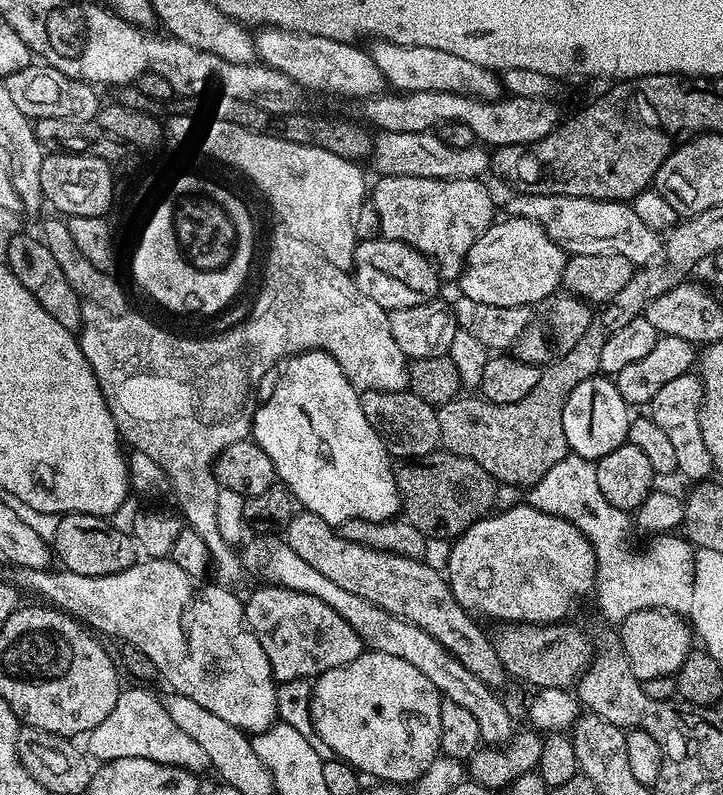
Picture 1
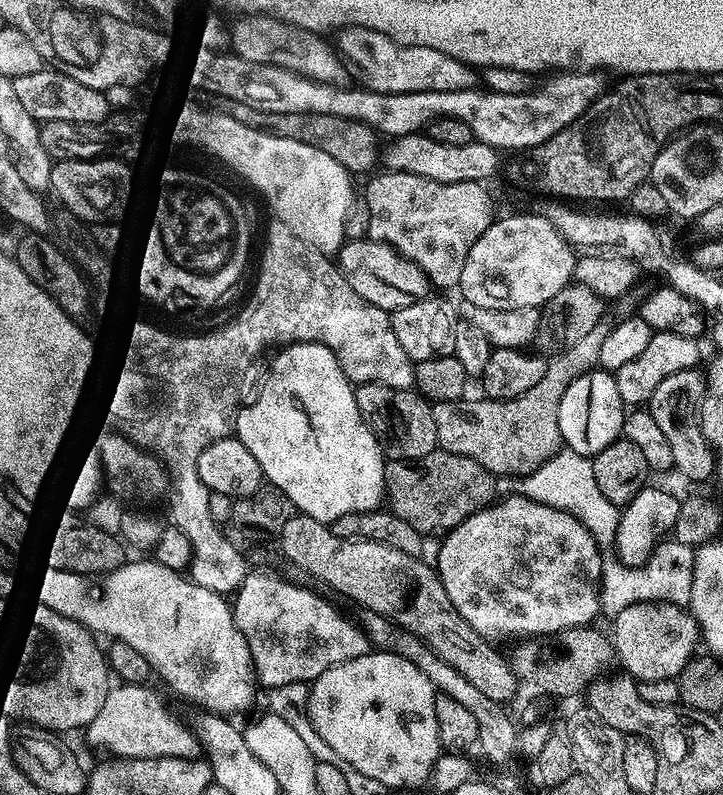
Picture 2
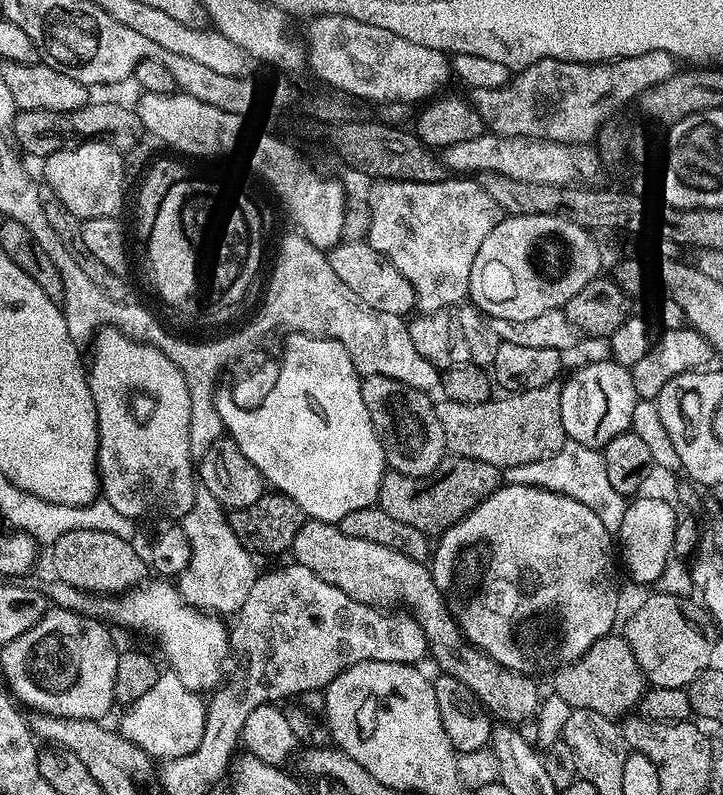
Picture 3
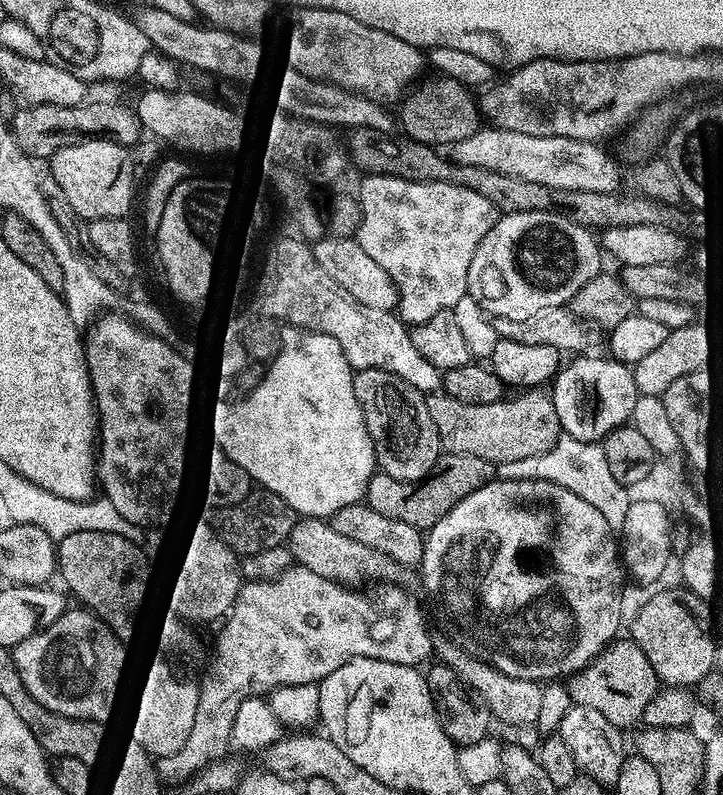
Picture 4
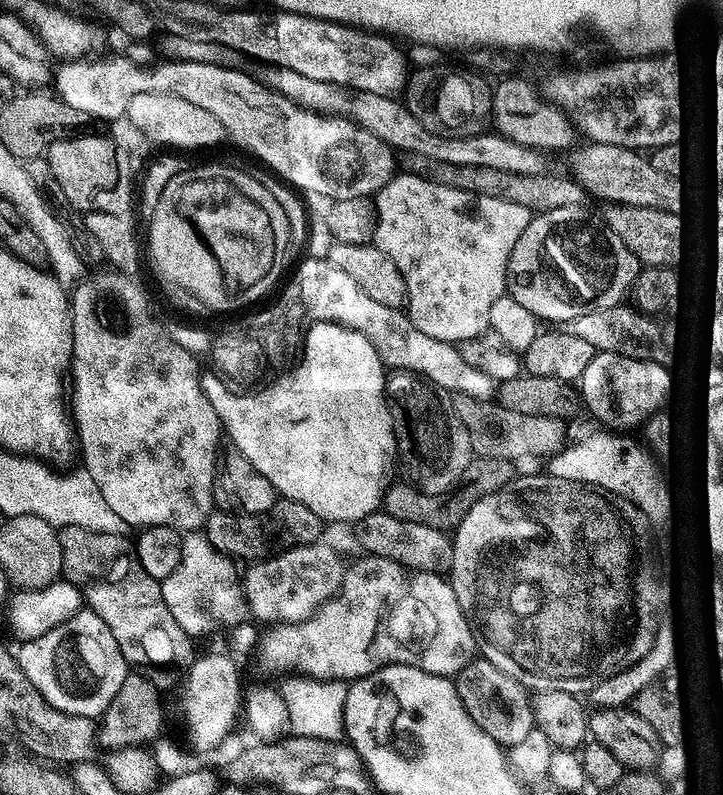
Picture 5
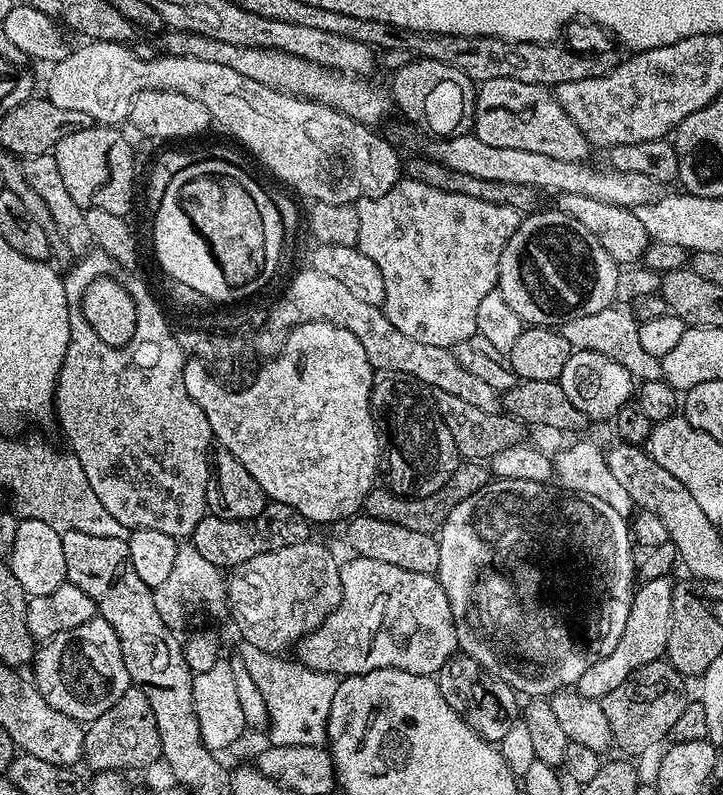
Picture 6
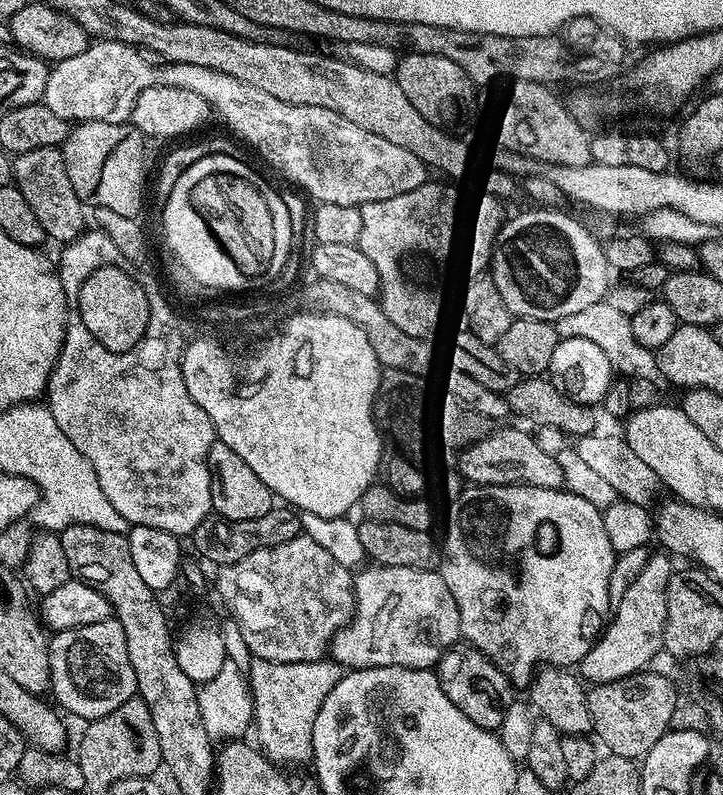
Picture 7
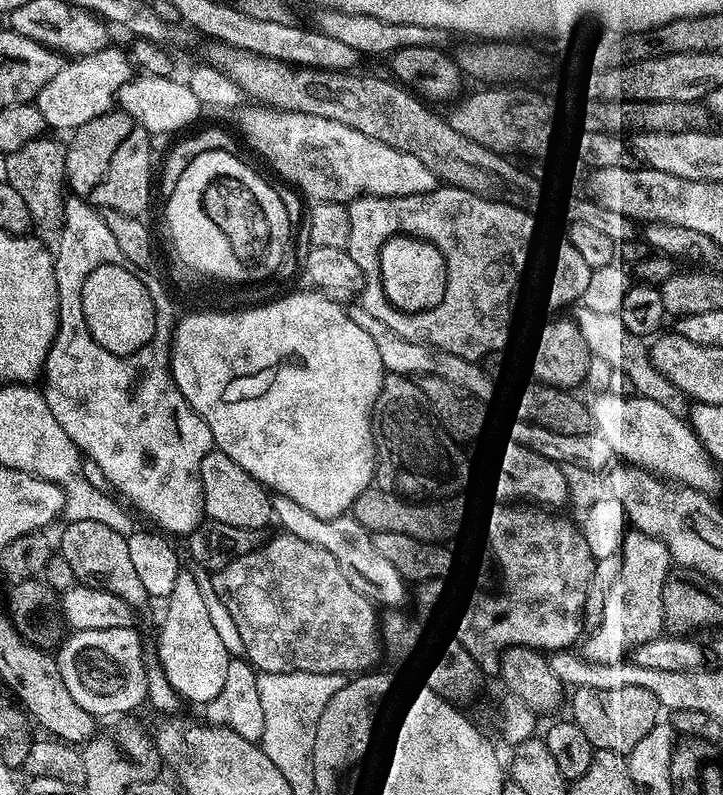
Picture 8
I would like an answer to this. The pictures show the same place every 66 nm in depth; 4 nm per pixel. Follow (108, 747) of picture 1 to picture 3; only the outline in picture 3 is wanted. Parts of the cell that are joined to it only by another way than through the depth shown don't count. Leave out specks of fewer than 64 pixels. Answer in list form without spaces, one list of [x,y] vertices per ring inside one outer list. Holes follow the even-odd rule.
[[[172,670],[166,672],[165,676],[164,673],[157,675],[156,681],[129,703],[133,704],[129,706],[128,713],[121,718],[120,725],[118,725],[121,736],[134,742],[134,746],[138,746],[145,754],[160,762],[173,760],[180,755],[189,755],[195,750],[202,740],[206,705],[205,697],[201,693],[187,689]]]

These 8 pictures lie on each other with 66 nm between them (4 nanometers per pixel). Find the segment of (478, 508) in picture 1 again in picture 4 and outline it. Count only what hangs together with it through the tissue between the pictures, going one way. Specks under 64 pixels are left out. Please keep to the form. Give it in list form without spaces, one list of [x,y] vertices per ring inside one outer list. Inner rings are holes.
[[[453,455],[444,469],[419,482],[399,480],[380,470],[375,473],[366,493],[366,502],[385,518],[395,518],[421,530],[431,530],[462,498],[474,494],[482,485],[493,479],[494,466],[490,461],[470,455]]]

